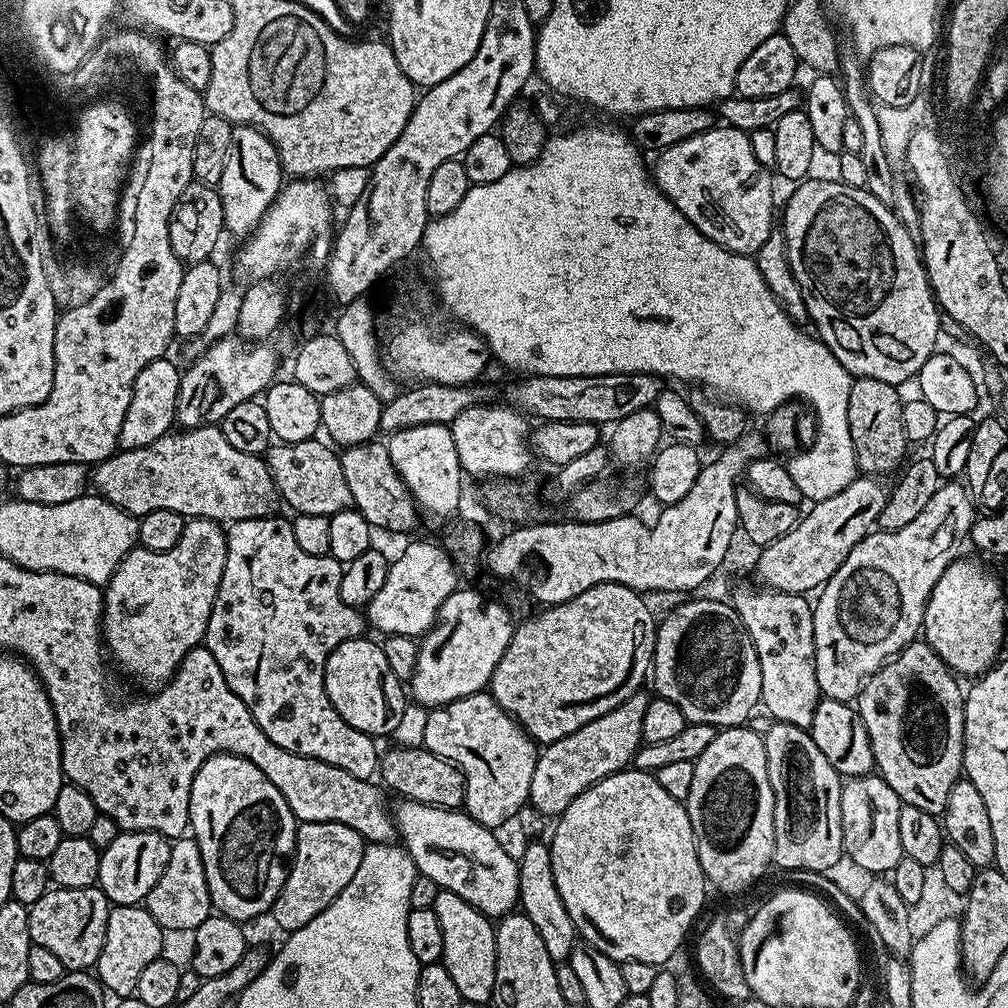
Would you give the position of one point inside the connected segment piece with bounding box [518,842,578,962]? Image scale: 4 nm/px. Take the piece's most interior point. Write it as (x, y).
(539, 900)

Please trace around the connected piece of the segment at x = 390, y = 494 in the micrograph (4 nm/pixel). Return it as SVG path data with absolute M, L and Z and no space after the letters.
M379 439L367 440L364 444L343 449L339 457L346 486L350 486L352 507L366 518L373 529L389 529L396 534L404 534L415 528L418 505L394 462L390 462L387 443Z

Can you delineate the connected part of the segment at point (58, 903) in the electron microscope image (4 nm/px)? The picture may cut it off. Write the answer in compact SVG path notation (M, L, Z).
M49 887L38 902L28 909L28 929L32 943L46 946L62 961L65 970L88 970L102 954L102 942L106 942L106 922L110 902L99 887L57 888Z

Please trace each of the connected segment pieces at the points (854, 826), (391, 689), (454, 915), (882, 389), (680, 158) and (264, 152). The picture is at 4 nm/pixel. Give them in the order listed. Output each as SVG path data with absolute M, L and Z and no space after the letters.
M879 774L853 776L840 789L844 855L869 874L888 874L905 856L898 838L898 814L902 801Z
M369 638L342 642L328 655L324 671L324 689L338 714L354 730L362 730L373 738L388 736L400 728L404 720L405 685L390 670L386 654L379 643Z
M443 890L435 893L436 901L431 901L431 908L438 914L438 922L442 926L442 946L444 958L442 963L450 970L450 978L458 985L458 994L469 1004L488 1004L494 994L494 970L496 969L496 930L493 921L484 916L470 902L458 898L458 894Z
M861 376L853 379L850 386L848 421L856 455L854 464L855 467L860 467L861 473L880 474L883 468L905 463L904 451L909 451L910 445L902 430L902 396L896 392L899 392L897 385L878 382L878 378Z
M714 126L686 142L665 148L655 157L654 179L660 193L687 218L706 238L718 242L732 252L755 254L774 231L772 224L772 180L769 169L763 168L750 150L749 133L727 126Z
M238 124L230 134L230 154L226 154L226 166L218 191L222 198L224 226L229 233L247 237L260 224L269 206L275 202L282 187L280 152L276 143L263 130L250 124Z

